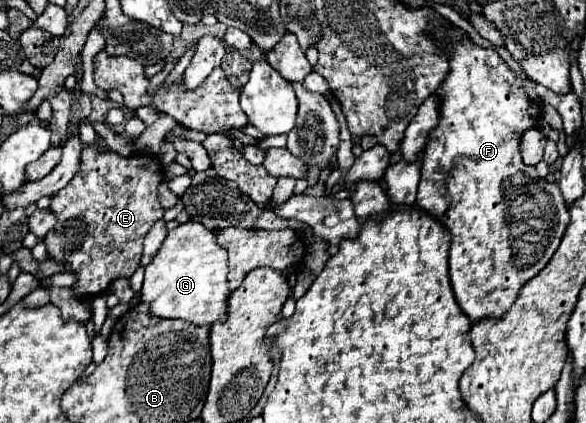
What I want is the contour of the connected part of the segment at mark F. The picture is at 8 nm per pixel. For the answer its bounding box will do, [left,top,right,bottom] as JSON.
[416,22,570,322]

